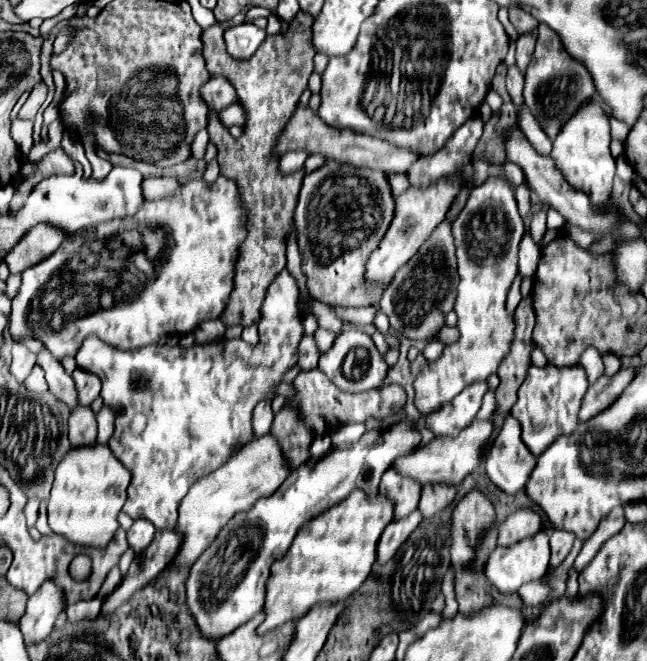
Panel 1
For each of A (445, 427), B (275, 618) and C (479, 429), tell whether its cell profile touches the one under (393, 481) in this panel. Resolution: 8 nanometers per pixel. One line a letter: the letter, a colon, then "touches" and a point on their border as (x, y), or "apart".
A: apart
B: touches (390, 501)
C: touches (406, 477)

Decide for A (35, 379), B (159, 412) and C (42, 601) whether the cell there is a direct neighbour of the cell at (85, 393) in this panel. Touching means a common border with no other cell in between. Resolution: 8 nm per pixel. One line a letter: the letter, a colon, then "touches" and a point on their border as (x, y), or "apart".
A: apart
B: touches (95, 374)
C: apart

